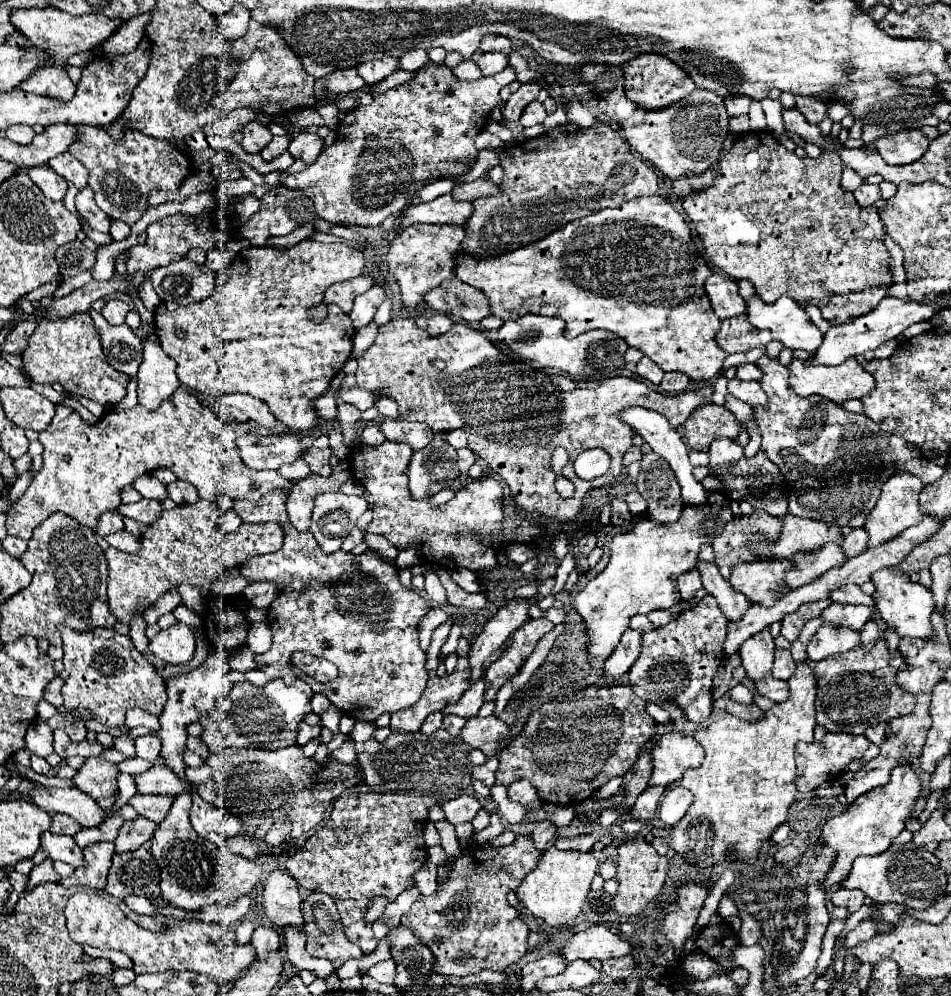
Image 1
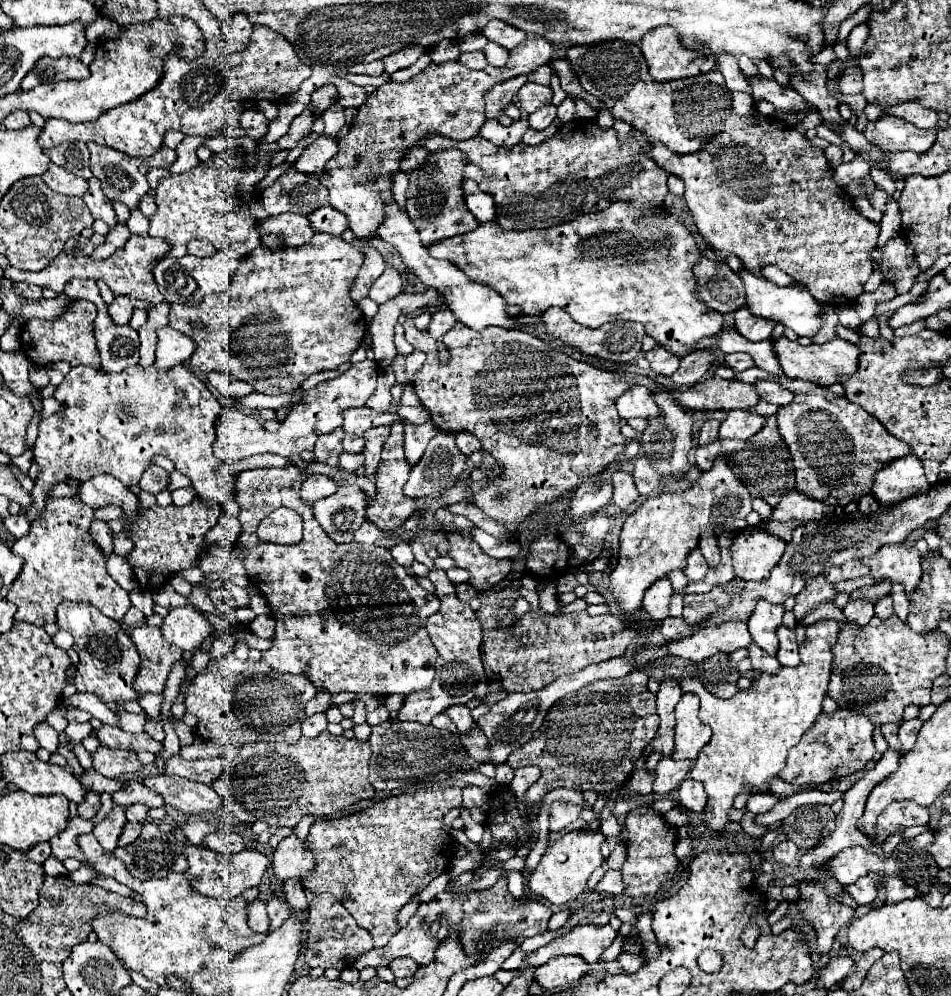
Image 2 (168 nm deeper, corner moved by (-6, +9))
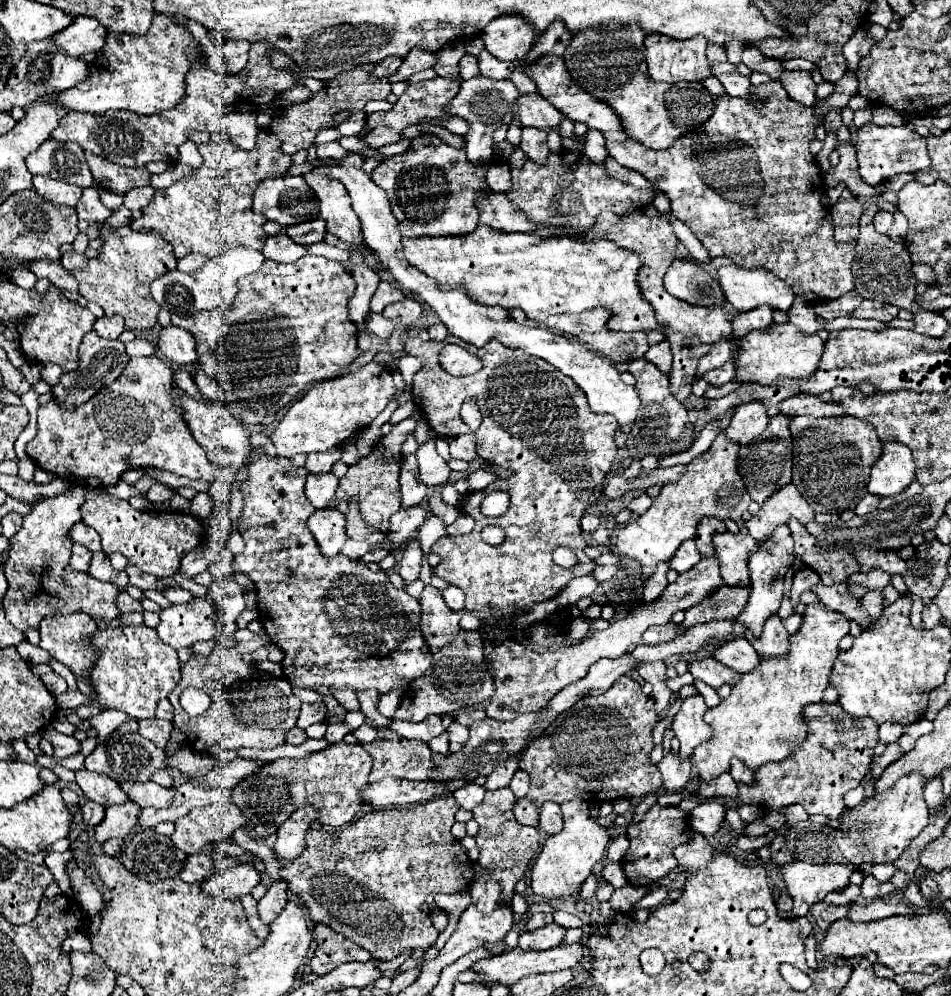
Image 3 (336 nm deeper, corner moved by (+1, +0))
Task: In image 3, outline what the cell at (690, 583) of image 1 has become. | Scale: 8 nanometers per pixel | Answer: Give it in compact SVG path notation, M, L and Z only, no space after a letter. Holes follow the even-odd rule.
M686 540L686 542L676 550L676 556L672 558L670 568L676 570L678 574L684 574L684 572L688 572L690 568L694 568L700 560L702 560L702 556L696 552L694 540Z

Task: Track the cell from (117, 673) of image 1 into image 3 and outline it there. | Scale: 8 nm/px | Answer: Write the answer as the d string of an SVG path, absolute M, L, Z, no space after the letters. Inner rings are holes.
M78 612L78 614L66 614L66 616L48 616L40 622L40 638L42 638L40 646L48 650L54 656L54 660L66 664L76 678L84 680L90 688L94 688L90 672L98 658L98 652L92 646L92 636L96 632L98 632L98 624L88 614Z

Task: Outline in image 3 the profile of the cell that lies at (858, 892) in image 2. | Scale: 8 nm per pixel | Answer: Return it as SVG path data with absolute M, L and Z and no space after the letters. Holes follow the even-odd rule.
M866 876L860 886L860 900L872 902L878 898L884 898L894 892L894 886L890 882L878 882L874 876Z

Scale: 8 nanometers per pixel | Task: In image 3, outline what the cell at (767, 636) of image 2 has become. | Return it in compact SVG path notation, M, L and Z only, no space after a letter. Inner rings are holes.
M780 526L776 528L776 532L772 532L772 536L768 538L768 544L764 544L758 552L752 552L752 556L748 558L748 568L750 568L750 596L746 606L742 608L742 612L736 616L736 622L748 630L754 638L760 636L764 622L778 612L780 602L782 602L782 584L784 584L784 574L788 572L788 568L794 562L794 544L792 544L792 536L788 532L788 526Z

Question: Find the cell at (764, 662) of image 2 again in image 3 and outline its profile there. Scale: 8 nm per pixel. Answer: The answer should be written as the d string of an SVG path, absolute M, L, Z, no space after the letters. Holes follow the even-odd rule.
M738 636L734 640L728 640L726 644L722 644L716 652L714 658L726 666L730 666L732 670L744 674L754 670L760 664L760 656L756 654L756 650L752 648L752 644L744 638Z

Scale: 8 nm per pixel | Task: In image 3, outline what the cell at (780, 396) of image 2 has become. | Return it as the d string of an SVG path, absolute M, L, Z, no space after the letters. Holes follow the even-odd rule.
M796 394L792 398L786 398L780 402L780 412L786 416L798 416L798 414L808 414L808 416L844 416L842 408L834 402L824 402L820 396L806 396L806 394Z

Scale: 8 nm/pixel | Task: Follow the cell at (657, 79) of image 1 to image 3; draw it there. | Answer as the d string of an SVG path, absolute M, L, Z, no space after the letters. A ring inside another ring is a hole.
M646 36L644 46L648 74L654 82L702 82L712 74L706 60L708 42L704 40L704 36L694 36L688 40L668 40L668 36Z

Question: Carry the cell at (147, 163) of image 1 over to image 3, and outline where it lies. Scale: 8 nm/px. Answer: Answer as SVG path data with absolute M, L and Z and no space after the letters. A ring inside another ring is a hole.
M86 152L86 162L90 166L90 172L94 180L98 180L108 192L114 194L126 194L128 190L136 186L148 186L150 184L150 172L146 168L126 168L118 166L114 162L104 160L102 156L96 156L92 152Z

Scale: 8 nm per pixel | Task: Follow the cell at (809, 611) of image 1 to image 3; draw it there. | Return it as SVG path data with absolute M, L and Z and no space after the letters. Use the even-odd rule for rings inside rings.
M802 568L794 574L794 584L790 590L790 602L796 608L800 604L800 596L806 590L812 590L812 586L816 586L820 582L820 578L816 576L816 572L812 572L812 568Z

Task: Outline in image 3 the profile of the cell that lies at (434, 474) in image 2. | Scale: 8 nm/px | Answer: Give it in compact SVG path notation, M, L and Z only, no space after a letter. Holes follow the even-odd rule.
M410 506L410 508L400 508L392 520L390 520L390 532L388 540L392 542L392 548L398 548L402 542L410 540L412 534L424 524L426 520L426 508L424 506Z

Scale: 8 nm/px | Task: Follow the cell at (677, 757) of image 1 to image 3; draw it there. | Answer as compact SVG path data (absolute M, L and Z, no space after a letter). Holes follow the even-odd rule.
M700 694L690 696L682 702L678 714L672 720L674 736L680 740L680 760L688 760L696 746L710 738L710 728L702 720L706 712L706 702Z

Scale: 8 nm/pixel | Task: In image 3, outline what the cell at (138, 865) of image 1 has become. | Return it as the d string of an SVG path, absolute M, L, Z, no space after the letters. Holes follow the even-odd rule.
M140 830L120 854L120 862L140 880L158 882L176 878L184 868L186 854L176 852L168 836L160 836L154 830Z

